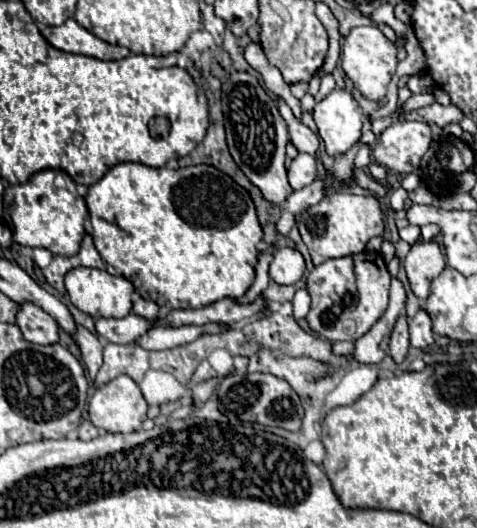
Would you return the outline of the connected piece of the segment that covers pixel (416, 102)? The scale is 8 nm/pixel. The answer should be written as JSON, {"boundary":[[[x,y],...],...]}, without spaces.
{"boundary":[[[416,94],[416,96],[410,96],[408,98],[408,102],[404,104],[404,112],[412,112],[412,110],[416,110],[416,108],[422,108],[422,106],[428,106],[428,104],[434,104],[436,102],[436,98],[434,98],[434,94]]]}

